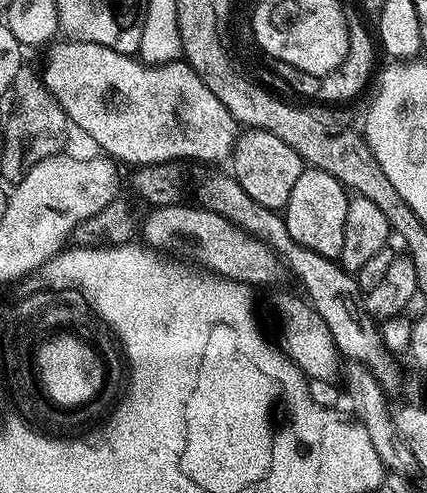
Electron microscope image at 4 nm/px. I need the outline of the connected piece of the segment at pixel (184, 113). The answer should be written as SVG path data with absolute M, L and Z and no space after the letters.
M74 39L56 40L47 51L47 66L41 69L44 83L67 113L70 124L92 137L103 148L100 150L116 162L127 167L179 163L182 157L187 161L226 162L235 152L240 126L185 60L148 65L101 43Z

